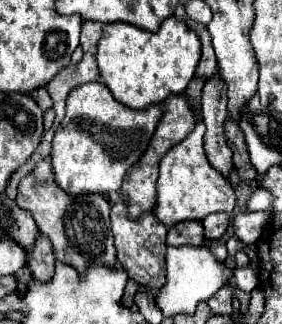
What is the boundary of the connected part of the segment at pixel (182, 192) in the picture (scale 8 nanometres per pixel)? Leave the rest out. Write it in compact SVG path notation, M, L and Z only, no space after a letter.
M202 122L196 124L196 128L172 150L168 150L160 160L160 176L158 176L158 200L154 206L156 218L166 226L172 228L178 222L186 220L204 220L208 214L214 212L226 212L232 214L236 204L236 194L228 180L214 170L206 158L204 152L204 130L206 126Z

